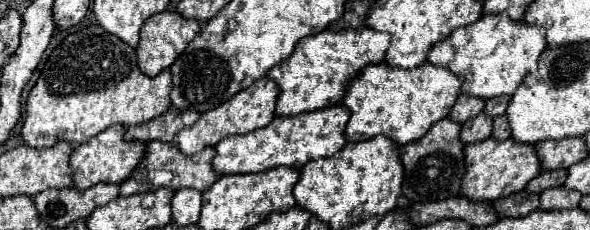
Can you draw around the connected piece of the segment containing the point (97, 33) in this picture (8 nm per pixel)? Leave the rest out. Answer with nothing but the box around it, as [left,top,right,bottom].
[22,25,172,147]

